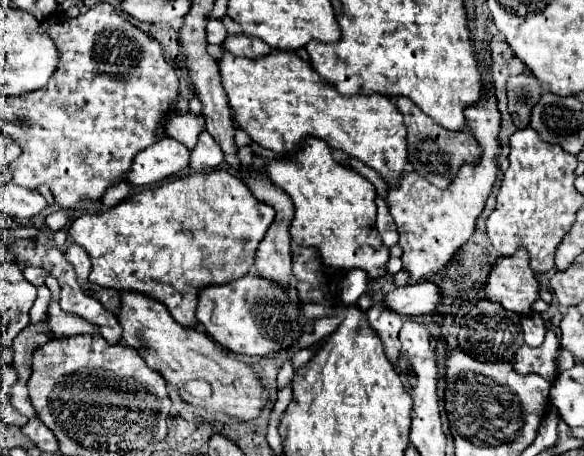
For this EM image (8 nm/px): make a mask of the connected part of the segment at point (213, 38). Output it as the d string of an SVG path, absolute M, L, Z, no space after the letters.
M209 19L209 23L207 23L207 41L211 43L211 45L223 45L223 41L227 39L227 29L223 27L223 23L219 21L219 19Z

